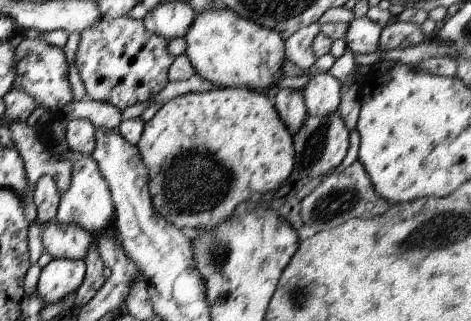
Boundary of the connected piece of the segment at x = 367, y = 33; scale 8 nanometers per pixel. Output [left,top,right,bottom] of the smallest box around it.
[346,16,382,55]

